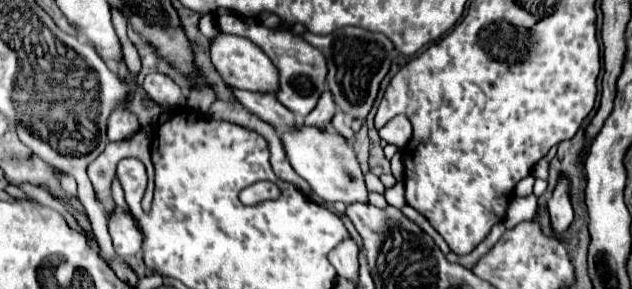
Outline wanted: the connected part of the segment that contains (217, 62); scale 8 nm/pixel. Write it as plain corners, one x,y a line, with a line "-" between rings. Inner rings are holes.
219,33
217,39
211,43
211,61
213,61
215,69
219,71
219,75
225,79
225,83
229,83
235,89
245,89
245,91
255,91
255,93
271,93
271,95
275,95
279,91
277,67
249,39

